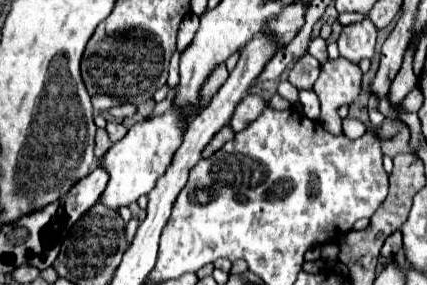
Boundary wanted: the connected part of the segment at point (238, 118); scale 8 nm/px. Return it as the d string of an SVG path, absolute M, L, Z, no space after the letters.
M247 93L241 99L241 103L235 107L235 113L233 113L229 125L233 127L233 131L243 131L243 127L247 127L249 123L253 123L265 107L267 107L267 103L259 95Z

